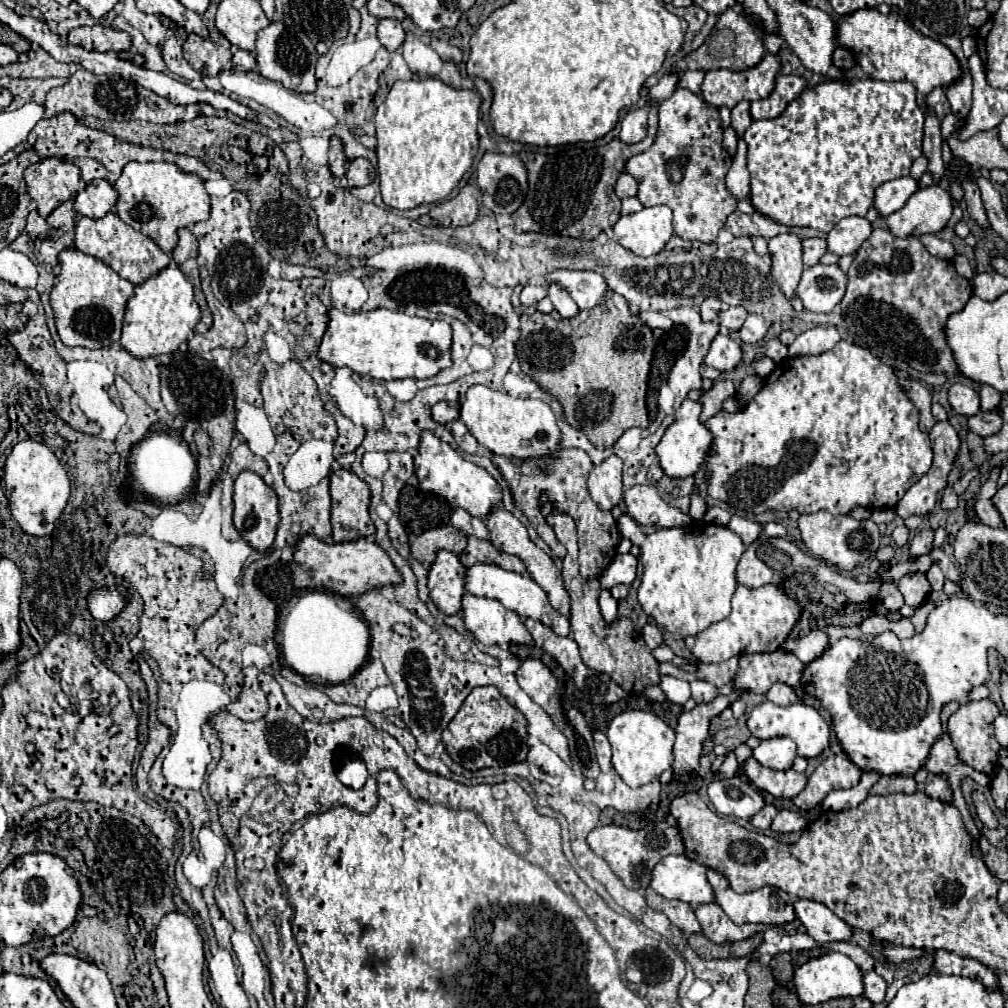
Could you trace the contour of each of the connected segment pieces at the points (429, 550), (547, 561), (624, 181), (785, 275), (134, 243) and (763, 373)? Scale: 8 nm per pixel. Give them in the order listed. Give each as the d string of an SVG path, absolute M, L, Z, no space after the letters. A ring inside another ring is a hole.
M438 526L432 530L426 530L424 534L420 534L414 542L412 542L412 556L422 562L424 566L432 566L436 560L436 552L440 550L448 550L452 554L460 554L466 548L466 540L468 536L464 532L460 532L454 526Z
M502 506L496 508L496 510L486 518L486 524L488 524L488 528L490 528L490 542L492 542L500 552L518 556L518 558L526 564L526 568L528 568L528 572L532 574L532 578L546 590L546 594L548 594L548 598L550 598L550 604L552 604L560 614L568 616L568 612L570 612L570 600L568 600L568 592L566 592L566 588L564 588L560 570L556 568L554 560L552 560L542 548L538 548L538 546L530 540L526 526L524 526L512 512L508 512L508 510L502 508Z
M624 172L616 182L616 196L622 200L628 196L636 196L636 192L638 192L638 182L628 172Z
M792 232L778 234L768 240L768 250L772 256L772 276L782 292L792 298L804 270L802 240Z
M108 212L104 218L86 218L82 216L76 224L76 250L94 256L98 260L102 260L104 264L108 264L120 278L132 282L132 284L142 284L148 276L156 274L158 270L168 266L168 256L158 248L158 244L144 236L142 232L134 230L132 226L124 224L118 214Z
M762 358L762 360L758 360L758 362L754 364L754 370L756 370L756 374L758 374L762 380L766 380L766 378L772 374L774 368L776 368L776 364L774 364L770 358Z

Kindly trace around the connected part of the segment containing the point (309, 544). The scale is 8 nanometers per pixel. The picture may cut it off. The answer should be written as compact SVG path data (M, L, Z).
M304 536L298 542L298 550L294 552L294 562L290 564L292 580L296 588L310 588L310 590L326 590L336 592L338 596L358 596L370 590L378 590L384 586L402 584L402 574L390 560L390 556L376 544L366 538L356 542L342 542L342 544L326 544L314 536Z

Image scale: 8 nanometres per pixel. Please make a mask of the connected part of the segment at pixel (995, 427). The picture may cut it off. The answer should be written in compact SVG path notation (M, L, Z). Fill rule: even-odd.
M996 410L978 412L978 414L968 418L968 428L970 428L970 432L974 432L974 434L978 434L982 438L992 436L1002 428L1002 416Z

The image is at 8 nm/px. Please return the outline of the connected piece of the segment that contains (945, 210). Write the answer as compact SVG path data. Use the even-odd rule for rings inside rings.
M938 184L918 190L902 210L888 216L888 228L894 236L922 236L944 230L952 218L952 196Z

